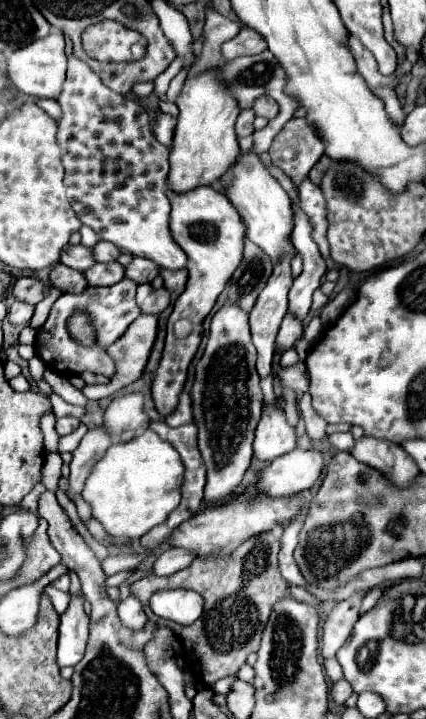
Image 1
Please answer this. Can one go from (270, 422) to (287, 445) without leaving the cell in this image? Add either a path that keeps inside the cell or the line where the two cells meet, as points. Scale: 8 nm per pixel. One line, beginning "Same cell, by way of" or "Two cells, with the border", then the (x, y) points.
Same cell, by way of (285, 430)

